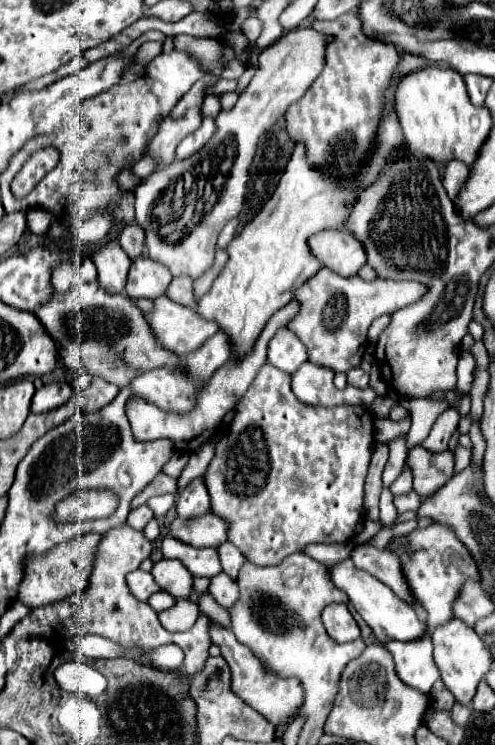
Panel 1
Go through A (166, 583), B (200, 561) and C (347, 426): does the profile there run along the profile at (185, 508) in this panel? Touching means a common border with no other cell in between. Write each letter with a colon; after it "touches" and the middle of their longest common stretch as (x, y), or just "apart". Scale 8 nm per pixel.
A: apart
B: apart
C: touches (208, 492)

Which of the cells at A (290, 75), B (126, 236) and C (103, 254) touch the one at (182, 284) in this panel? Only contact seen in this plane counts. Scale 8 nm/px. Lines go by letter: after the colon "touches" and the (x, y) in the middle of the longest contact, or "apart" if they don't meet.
A: touches (183, 275)
B: apart
C: apart

